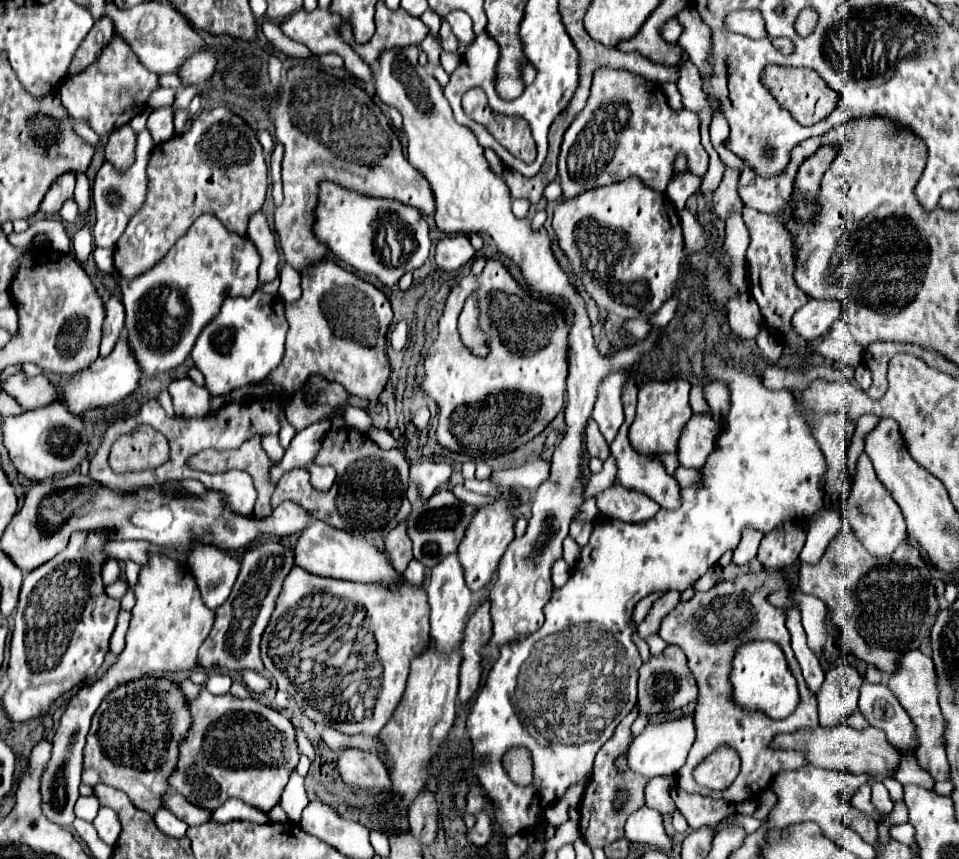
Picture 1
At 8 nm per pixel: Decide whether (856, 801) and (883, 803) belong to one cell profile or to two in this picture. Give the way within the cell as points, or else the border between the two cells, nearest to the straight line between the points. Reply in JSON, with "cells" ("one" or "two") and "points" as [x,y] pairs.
{"cells":"two","points":[[871,783],[871,790],[873,793],[871,798],[872,803],[875,805],[875,808],[877,808],[879,812],[882,812],[883,814],[887,815]]}

